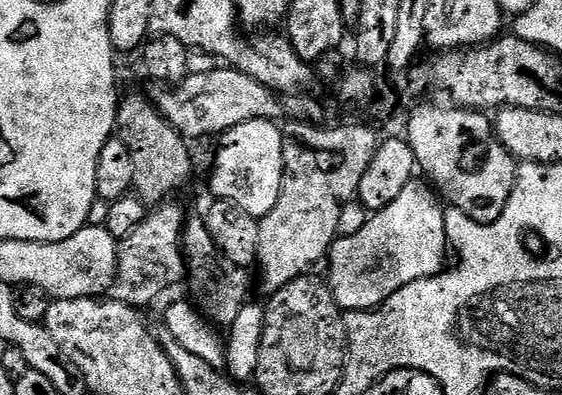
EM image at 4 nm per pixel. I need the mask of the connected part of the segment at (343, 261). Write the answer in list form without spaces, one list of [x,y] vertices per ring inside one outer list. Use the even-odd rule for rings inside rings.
[[[414,178],[389,207],[376,211],[357,234],[338,237],[327,257],[327,278],[339,308],[345,312],[375,309],[405,285],[442,273],[447,264],[445,258],[447,254],[449,256],[449,243],[444,226],[445,214],[444,205],[436,191],[426,181]]]

